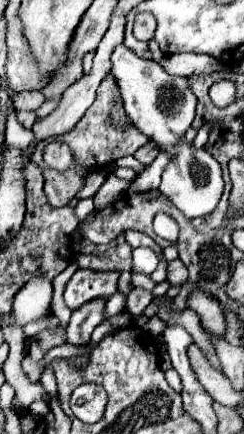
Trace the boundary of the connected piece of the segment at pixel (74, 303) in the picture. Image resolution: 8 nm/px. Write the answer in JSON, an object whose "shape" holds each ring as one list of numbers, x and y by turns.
{"shape":[[76,270,64,290,64,302,70,310,76,310,92,298,108,298,116,292,120,272,94,272]]}

